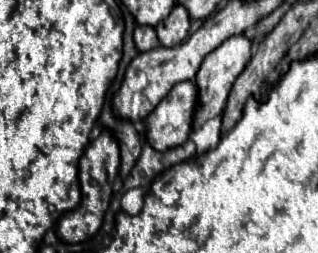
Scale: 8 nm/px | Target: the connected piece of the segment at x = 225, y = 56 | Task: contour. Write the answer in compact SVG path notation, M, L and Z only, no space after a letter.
M240 34L240 36L228 38L222 46L212 50L202 60L202 66L198 68L198 74L194 76L194 82L198 86L198 110L194 110L194 130L198 130L206 120L218 116L224 110L224 104L234 80L240 76L240 72L250 60L250 48L252 48L252 42Z

